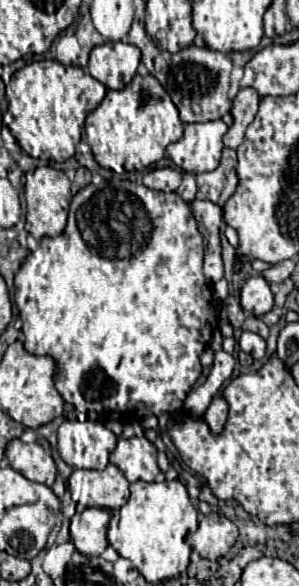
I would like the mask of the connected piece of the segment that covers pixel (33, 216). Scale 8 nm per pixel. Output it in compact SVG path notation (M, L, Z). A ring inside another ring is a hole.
M41 166L35 172L25 175L25 200L27 200L27 224L25 230L35 238L41 240L43 236L59 236L67 222L69 202L71 202L71 182L63 174L63 170L55 170L51 166Z

